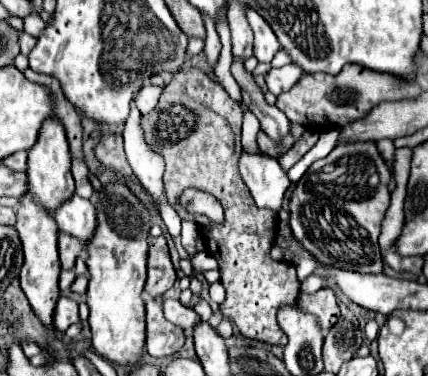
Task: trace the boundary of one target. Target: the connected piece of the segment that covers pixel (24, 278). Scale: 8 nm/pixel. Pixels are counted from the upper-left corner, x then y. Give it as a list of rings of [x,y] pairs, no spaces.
[[[24,193],[16,215],[18,215],[16,229],[20,233],[22,247],[24,247],[20,287],[28,297],[28,303],[32,305],[34,313],[40,317],[40,321],[52,327],[52,315],[58,301],[58,275],[60,275],[60,261],[58,261],[58,247],[56,247],[56,239],[58,239],[56,221],[52,213],[44,213],[44,209],[40,209],[40,205],[36,205],[36,201],[28,197],[28,193]]]

